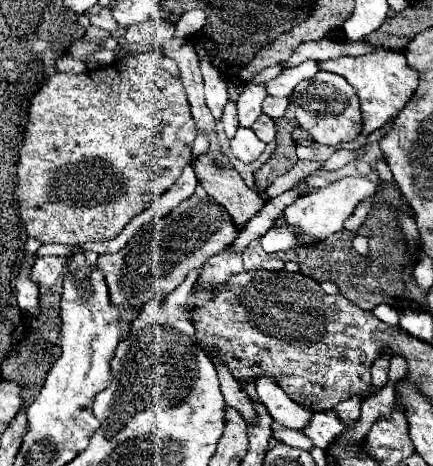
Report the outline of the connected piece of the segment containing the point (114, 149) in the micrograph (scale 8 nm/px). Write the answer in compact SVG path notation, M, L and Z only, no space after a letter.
M158 51L140 53L136 57L122 59L120 63L112 63L112 65L106 65L102 69L84 71L80 75L54 73L30 101L28 127L24 133L22 147L18 151L16 195L18 195L18 203L20 203L20 217L22 217L22 223L24 223L28 237L40 241L42 245L44 243L80 245L86 241L110 241L110 239L118 237L118 233L124 229L124 225L128 221L132 221L132 217L142 213L154 197L158 197L160 193L170 189L174 185L174 181L178 181L184 165L192 159L194 139L196 139L196 125L192 121L192 113L190 113L190 105L186 101L184 87L180 81L176 81L176 77L172 77L168 71L164 71L160 67L160 53Z

